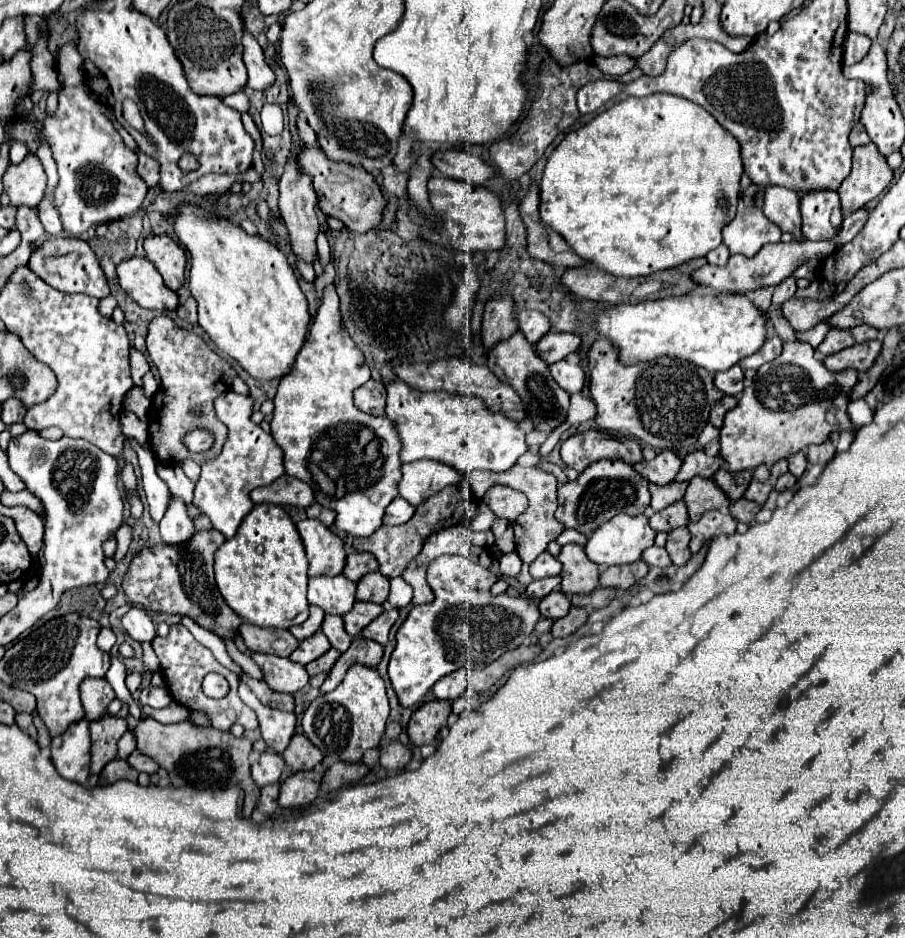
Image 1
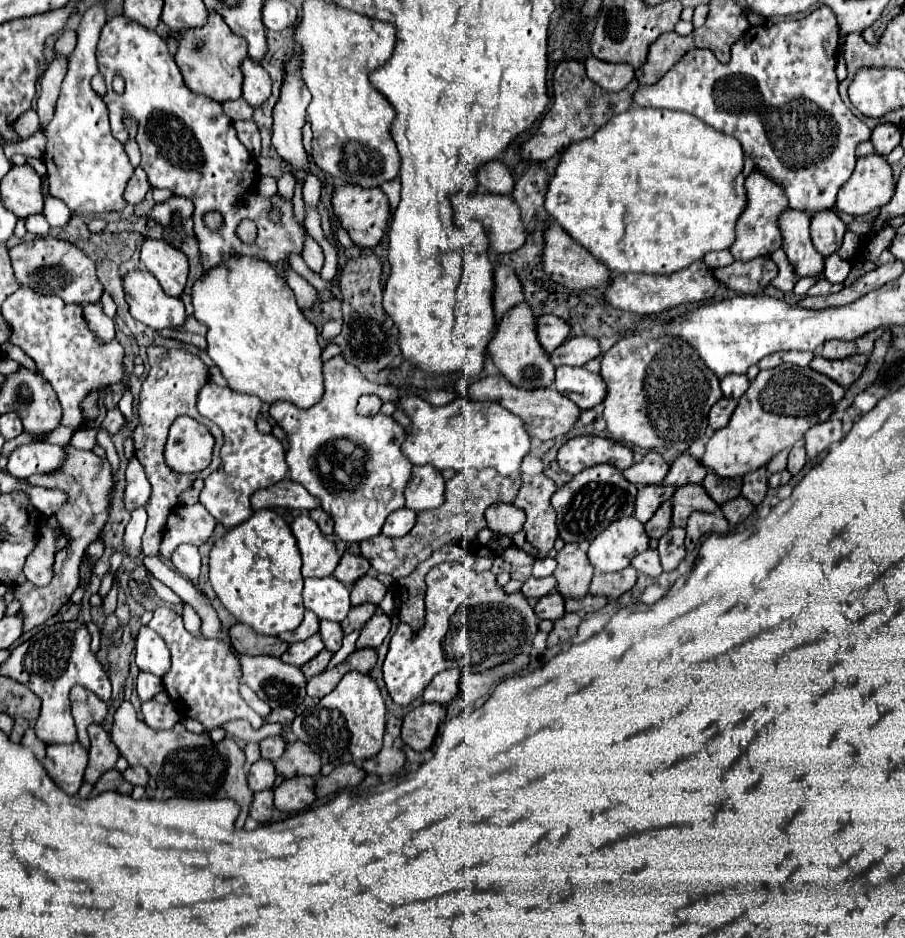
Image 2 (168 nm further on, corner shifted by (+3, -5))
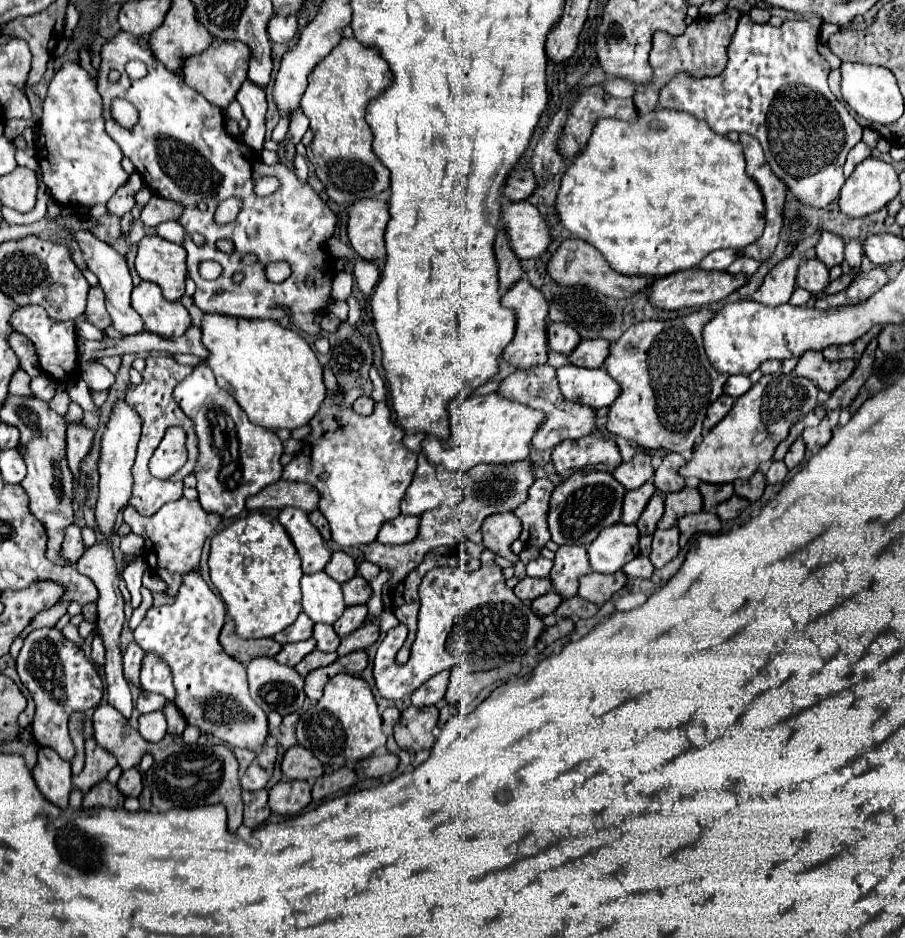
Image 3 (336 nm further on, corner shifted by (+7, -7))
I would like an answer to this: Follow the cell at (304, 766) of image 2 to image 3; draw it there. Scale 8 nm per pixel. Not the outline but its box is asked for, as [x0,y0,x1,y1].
[281,745,323,779]

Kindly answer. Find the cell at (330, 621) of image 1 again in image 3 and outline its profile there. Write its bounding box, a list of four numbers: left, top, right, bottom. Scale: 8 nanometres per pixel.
[313,623,341,651]

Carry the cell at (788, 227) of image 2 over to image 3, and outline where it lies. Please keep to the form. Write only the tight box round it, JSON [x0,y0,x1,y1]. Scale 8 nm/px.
[797,259,829,297]

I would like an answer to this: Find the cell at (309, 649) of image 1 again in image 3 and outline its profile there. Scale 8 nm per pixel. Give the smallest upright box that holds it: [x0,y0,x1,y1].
[275,637,315,667]

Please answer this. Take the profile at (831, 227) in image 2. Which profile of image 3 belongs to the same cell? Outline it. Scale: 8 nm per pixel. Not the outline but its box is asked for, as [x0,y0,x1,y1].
[815,231,845,269]

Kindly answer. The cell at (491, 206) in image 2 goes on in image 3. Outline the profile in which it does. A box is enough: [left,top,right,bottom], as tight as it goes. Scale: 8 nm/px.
[501,201,551,259]

